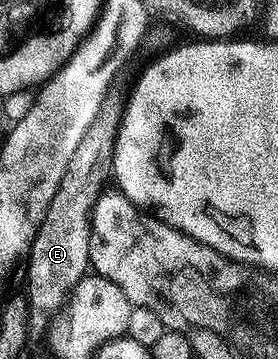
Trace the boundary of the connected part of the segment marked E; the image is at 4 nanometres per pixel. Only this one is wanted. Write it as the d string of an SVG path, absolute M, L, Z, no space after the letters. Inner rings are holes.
M112 89L98 105L97 116L86 129L78 149L74 149L74 157L70 157L70 165L66 165L66 173L62 173L58 193L54 193L54 201L50 201L42 225L36 231L32 247L26 256L26 298L33 316L48 317L59 311L78 285L78 281L89 274L92 210L100 196L105 194L107 187L104 186L113 178L114 149L118 129L124 119L125 102L125 92Z

